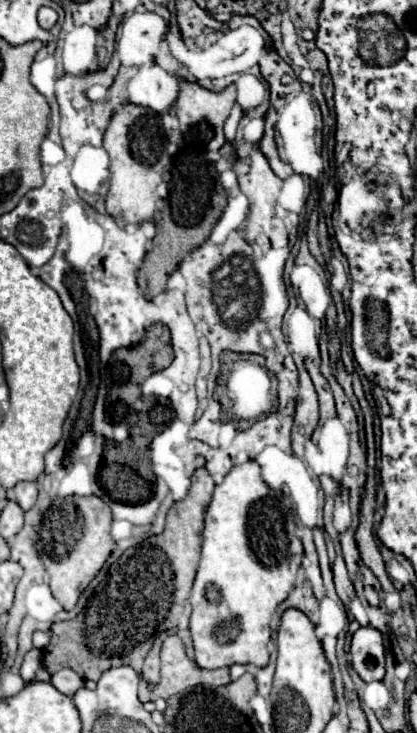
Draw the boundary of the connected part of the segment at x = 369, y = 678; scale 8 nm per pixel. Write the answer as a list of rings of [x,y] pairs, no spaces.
[[[370,626],[358,628],[352,646],[352,668],[364,682],[374,682],[384,678],[384,644],[382,634]]]

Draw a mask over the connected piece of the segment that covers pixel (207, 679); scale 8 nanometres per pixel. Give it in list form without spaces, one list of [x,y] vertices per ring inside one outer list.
[[[172,634],[164,640],[162,646],[162,678],[160,684],[154,690],[148,690],[148,684],[144,684],[144,698],[146,700],[156,700],[164,698],[168,700],[170,696],[178,694],[180,690],[188,686],[198,686],[198,684],[208,684],[208,686],[224,686],[230,682],[230,670],[228,668],[218,668],[218,670],[204,670],[196,666],[184,650],[182,640]]]

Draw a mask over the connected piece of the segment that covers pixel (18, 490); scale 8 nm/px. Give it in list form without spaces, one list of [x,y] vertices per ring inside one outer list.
[[[20,482],[14,488],[14,498],[22,510],[30,510],[36,502],[36,496],[38,496],[38,488],[34,482]]]

